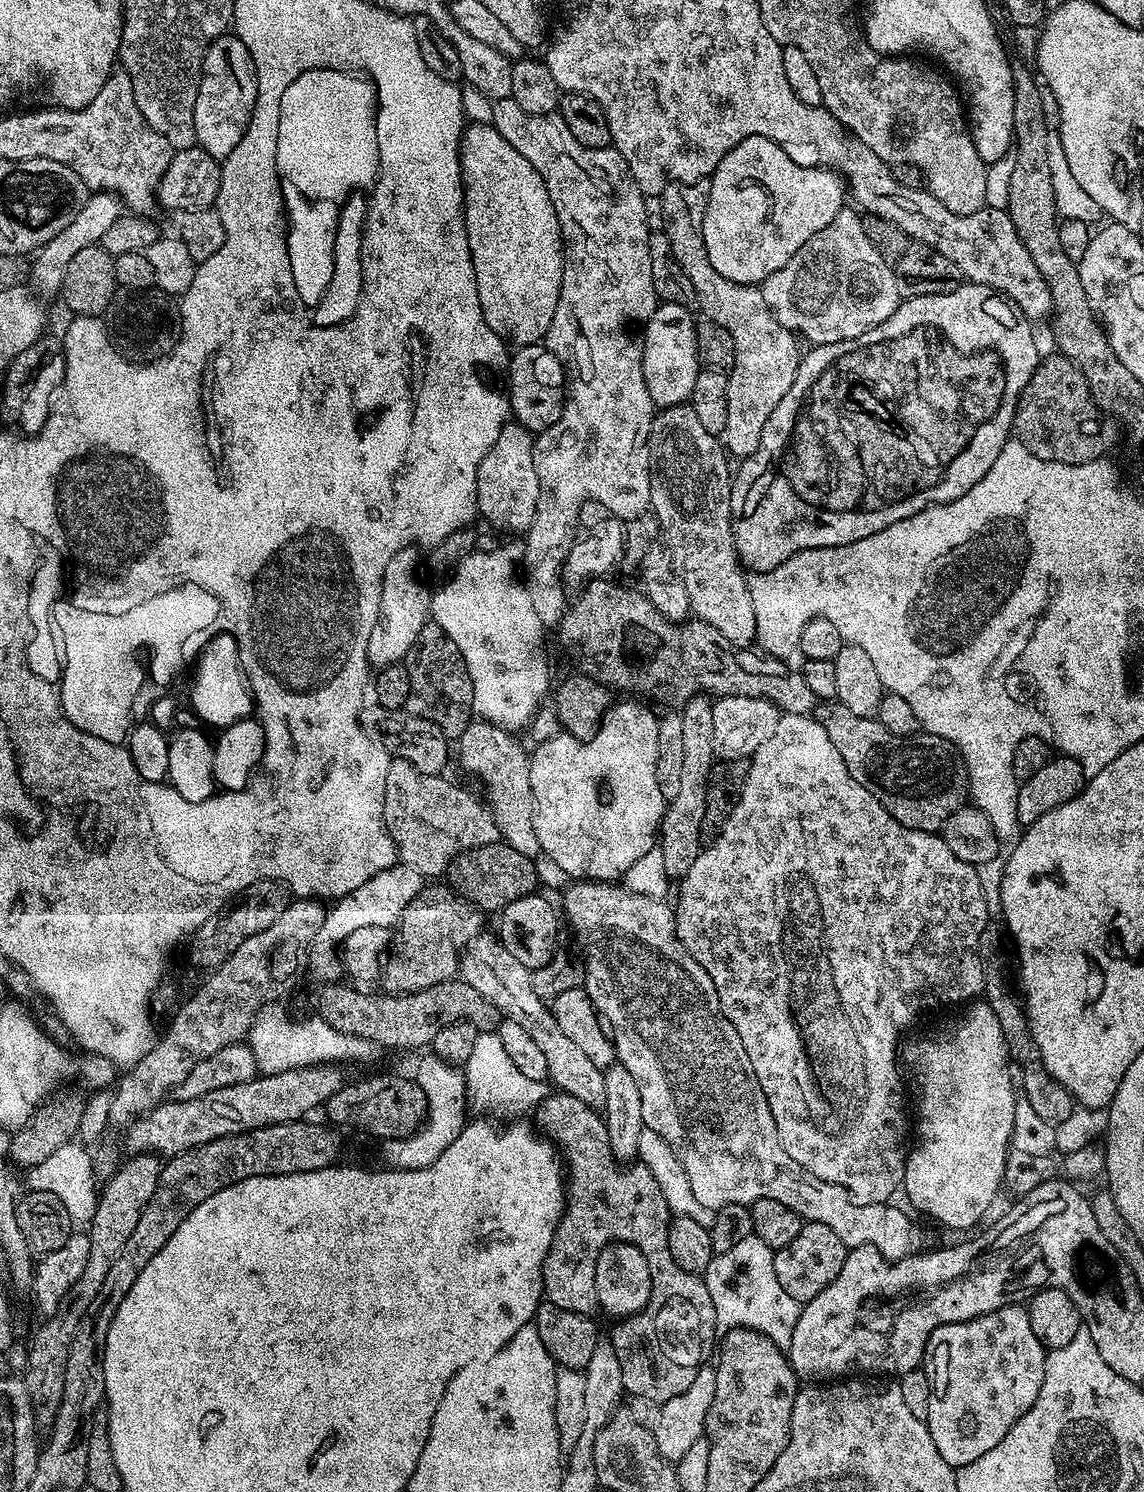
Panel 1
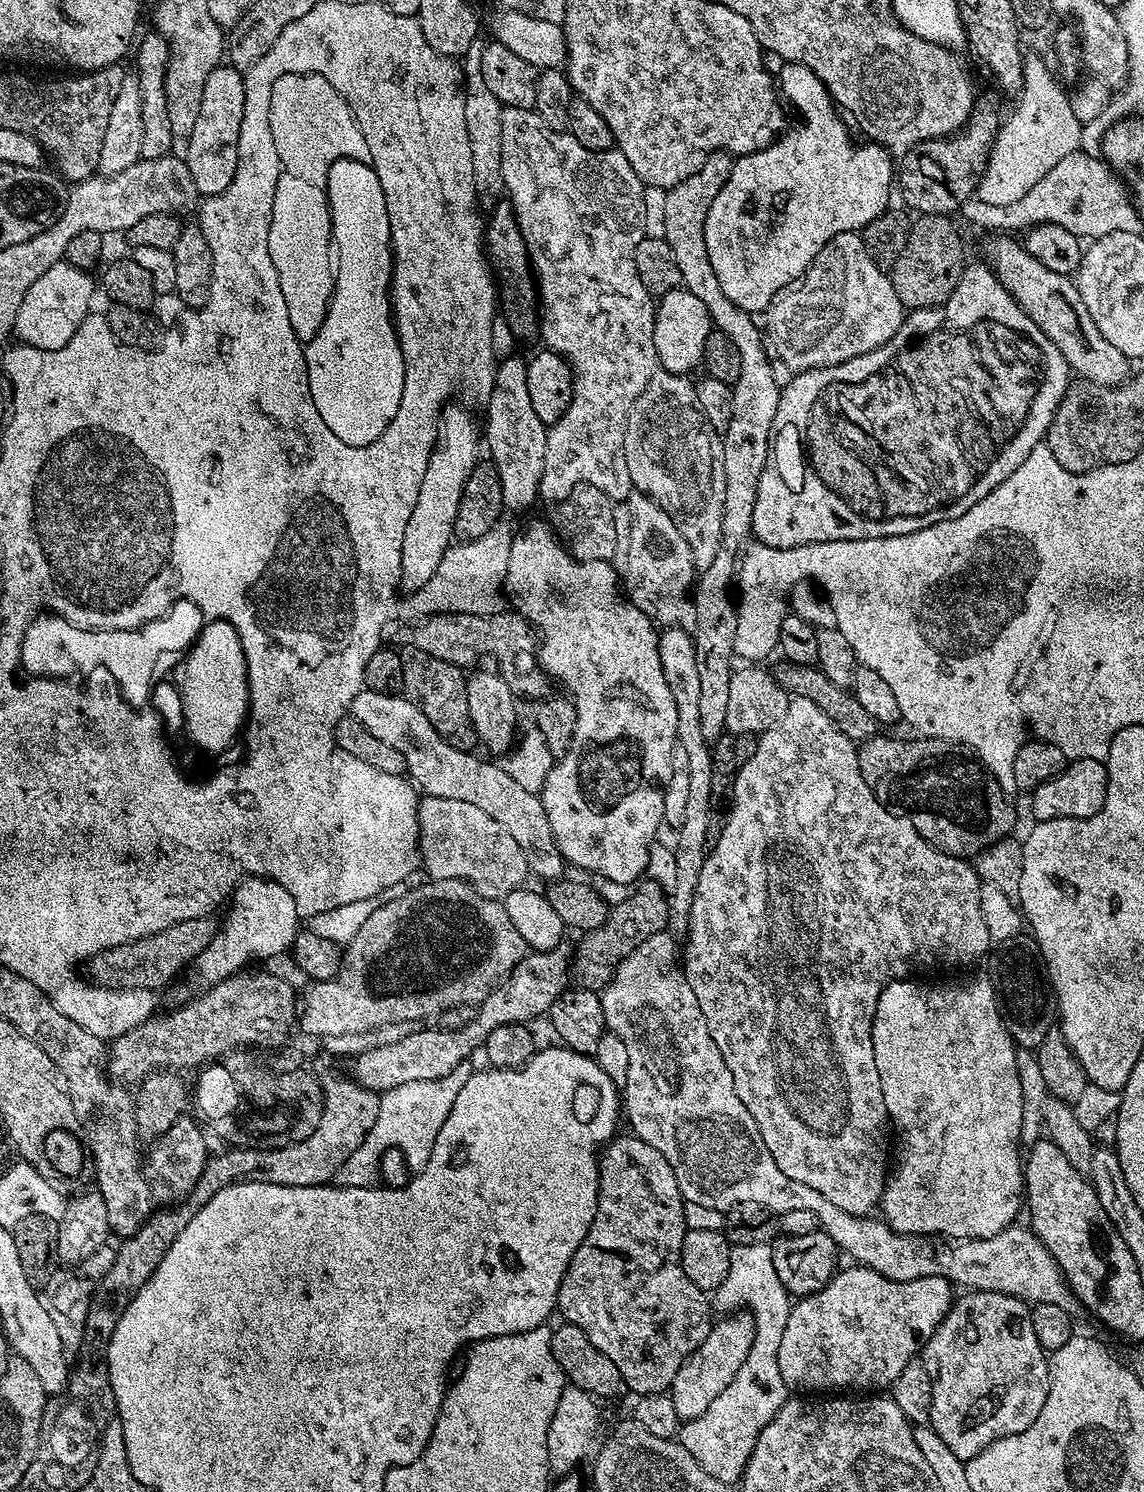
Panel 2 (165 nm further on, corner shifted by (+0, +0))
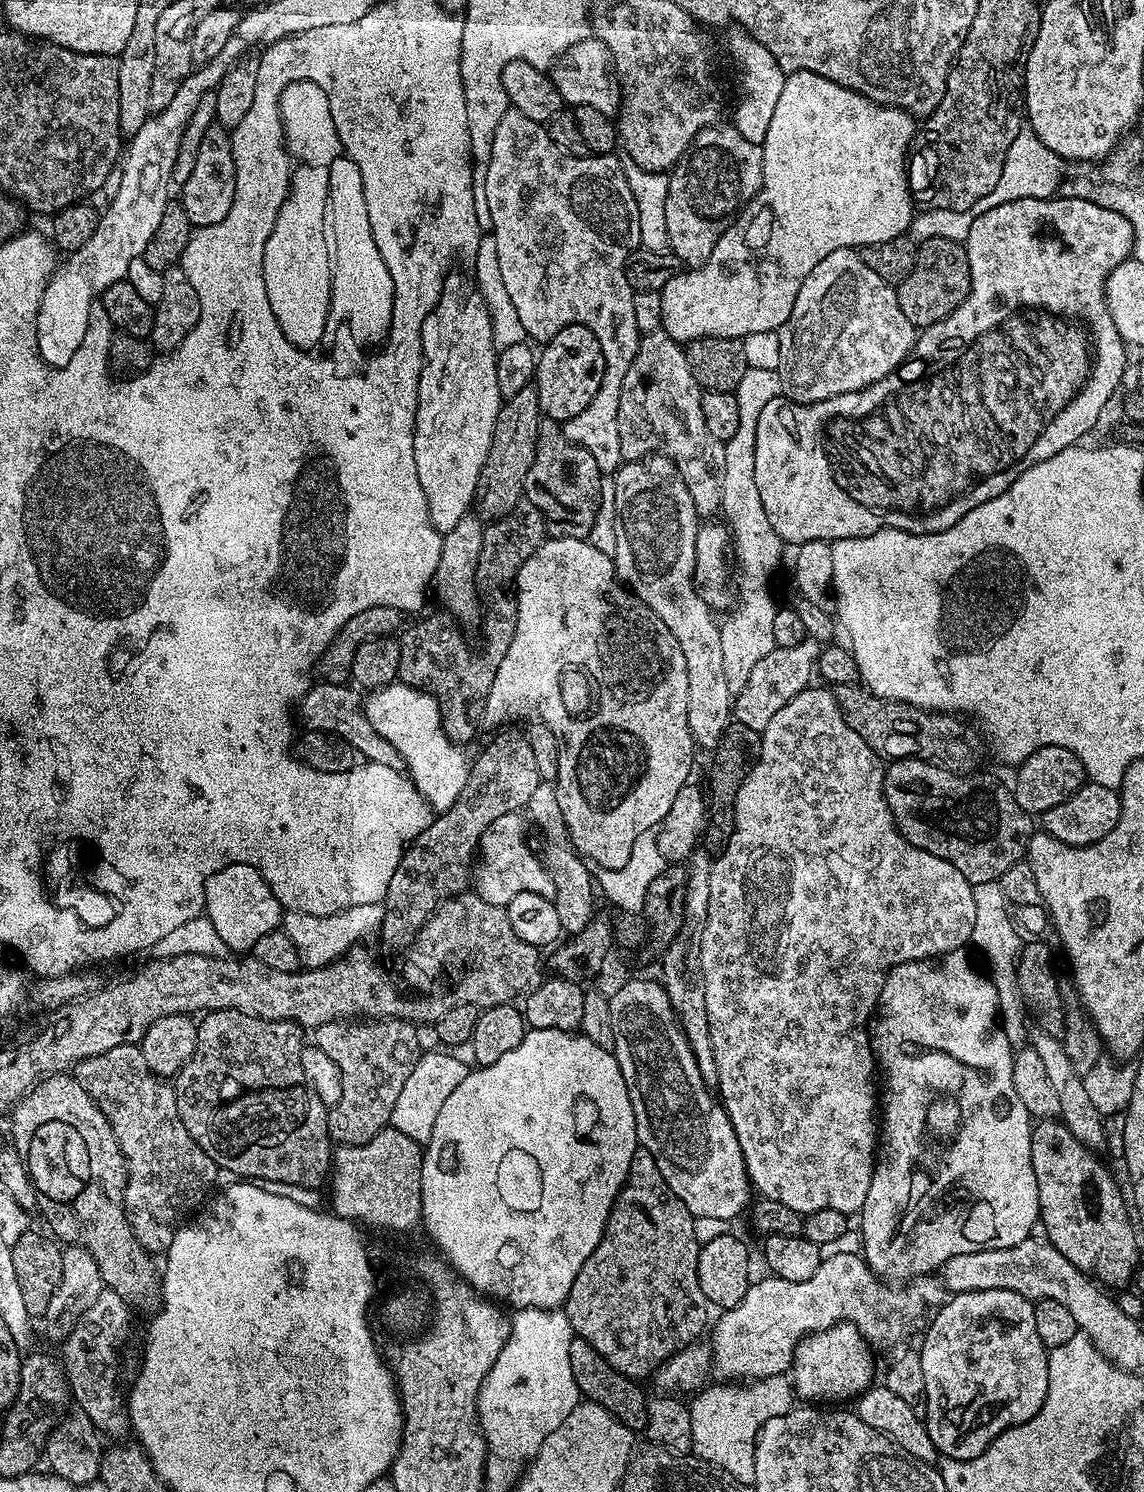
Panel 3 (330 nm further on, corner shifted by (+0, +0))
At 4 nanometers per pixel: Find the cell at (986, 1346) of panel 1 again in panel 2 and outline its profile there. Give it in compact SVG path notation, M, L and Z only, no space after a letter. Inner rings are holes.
M969 1291L961 1300L959 1297L948 1311L947 1318L925 1344L922 1359L932 1375L930 1426L962 1461L972 1460L1003 1436L1026 1430L1034 1418L1042 1414L1042 1406L1046 1406L1050 1383L1049 1357L1034 1334L1029 1305L1019 1296Z

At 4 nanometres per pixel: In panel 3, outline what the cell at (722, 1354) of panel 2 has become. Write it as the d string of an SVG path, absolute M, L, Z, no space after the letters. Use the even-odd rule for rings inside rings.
M836 1252L832 1257L821 1259L818 1270L814 1270L806 1282L786 1282L768 1274L765 1280L749 1283L742 1302L733 1308L725 1308L715 1317L710 1328L711 1371L727 1381L741 1378L761 1380L764 1376L783 1376L792 1367L792 1356L797 1346L809 1332L821 1332L841 1321L853 1324L862 1333L873 1349L892 1348L903 1345L907 1336L923 1333L933 1318L946 1303L946 1289L939 1275L913 1276L904 1282L885 1282L868 1267L863 1255L852 1252Z

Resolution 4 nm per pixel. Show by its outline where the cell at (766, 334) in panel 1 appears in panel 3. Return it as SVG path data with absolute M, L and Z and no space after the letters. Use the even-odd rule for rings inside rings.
M713 126L694 138L688 153L667 173L666 225L668 248L685 269L701 268L718 238L756 197L764 177L764 150L738 134L735 126Z

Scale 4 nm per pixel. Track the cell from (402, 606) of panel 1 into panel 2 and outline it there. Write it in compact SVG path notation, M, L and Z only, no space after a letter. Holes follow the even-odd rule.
M452 402L440 413L436 444L426 462L422 486L418 486L418 502L414 502L410 522L406 522L406 534L402 534L399 583L404 584L408 594L415 594L419 588L426 586L426 582L430 582L430 578L434 578L434 570L438 570L444 551L454 543L452 527L454 518L458 518L458 502L462 498L466 478L470 478L470 470L478 462L476 451L482 448L478 420L467 412L467 407L464 408Z

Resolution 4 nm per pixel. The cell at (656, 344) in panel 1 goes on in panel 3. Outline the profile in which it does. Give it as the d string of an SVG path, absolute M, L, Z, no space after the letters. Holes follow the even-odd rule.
M789 72L785 75L782 94L778 98L778 106L774 110L774 118L770 121L770 130L766 130L766 138L762 145L764 150L764 177L762 186L756 191L756 197L748 203L730 227L718 238L710 258L701 268L689 268L677 272L666 286L658 293L660 299L659 327L670 338L674 338L681 346L690 340L706 338L730 338L740 340L756 331L777 331L790 318L790 310L794 310L794 298L798 298L798 290L802 290L802 282L826 254L834 254L839 248L855 248L874 242L890 242L890 238L905 235L912 227L914 201L908 182L908 172L904 169L904 159L908 156L908 143L912 135L918 132L917 121L901 108L891 108L876 104L862 94L850 90L846 86L838 86L838 82L830 82L830 78L822 78L813 72Z

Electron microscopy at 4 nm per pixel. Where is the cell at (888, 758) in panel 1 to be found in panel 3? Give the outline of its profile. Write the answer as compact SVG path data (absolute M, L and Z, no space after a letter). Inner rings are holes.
M915 758L892 760L884 769L884 797L888 799L888 809L892 812L892 817L896 820L896 827L899 828L900 833L914 846L950 862L950 866L954 866L954 870L958 870L958 874L962 874L962 878L966 878L973 885L982 882L997 882L1002 874L1006 874L1006 870L1010 870L1010 866L1021 863L1027 857L1028 843L1034 831L1033 817L1026 810L1022 810L1022 806L1018 806L1011 787L1007 783L1004 785L1002 781L995 780L994 777L987 776L984 772L968 772L965 776L959 776L956 772L959 771L942 764L933 764L931 760Z

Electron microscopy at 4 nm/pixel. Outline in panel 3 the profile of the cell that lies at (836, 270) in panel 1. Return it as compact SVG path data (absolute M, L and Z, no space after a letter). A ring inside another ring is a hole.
M839 248L834 250L834 254L826 254L826 258L822 258L822 262L818 262L818 266L814 266L814 270L810 270L810 274L806 274L806 278L802 282L802 290L798 290L798 298L794 298L794 310L790 310L790 318L786 318L786 322L778 329L778 333L779 361L776 372L781 380L780 391L787 399L793 400L796 404L813 404L822 402L826 398L834 398L838 394L869 388L874 382L895 372L908 359L908 354L918 335L917 329L912 327L910 318L906 318L906 314L902 314L902 306L898 306L896 288L882 278L878 278L878 274L874 274L874 270L870 270L870 266L866 266L866 262L862 262L859 251L855 248Z

